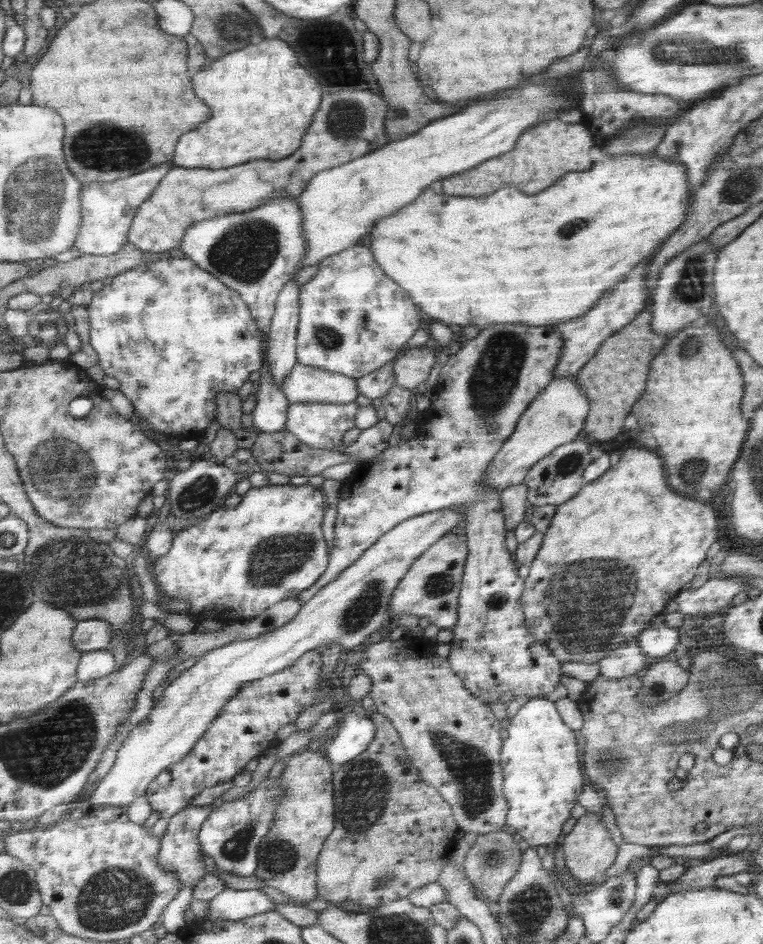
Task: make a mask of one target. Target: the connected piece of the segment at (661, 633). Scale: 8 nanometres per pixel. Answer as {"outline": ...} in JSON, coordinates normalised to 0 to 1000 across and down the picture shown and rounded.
{"outline":[[[875,663],[852,665],[834,677],[836,685],[841,685],[841,692],[855,698],[873,696],[891,682],[891,671]]]}

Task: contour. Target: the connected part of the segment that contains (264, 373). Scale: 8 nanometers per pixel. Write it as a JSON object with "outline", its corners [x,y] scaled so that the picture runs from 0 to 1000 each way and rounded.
{"outline":[[[353,380],[347,381],[347,387],[343,387],[343,392],[341,393],[341,412],[337,414],[337,428],[330,436],[330,443],[333,449],[332,451],[338,453],[341,457],[346,458],[364,458],[366,456],[374,454],[374,449],[376,447],[376,434],[380,430],[379,424],[375,422],[372,414],[360,408],[358,404],[358,398],[353,395],[353,390],[355,390]]]}

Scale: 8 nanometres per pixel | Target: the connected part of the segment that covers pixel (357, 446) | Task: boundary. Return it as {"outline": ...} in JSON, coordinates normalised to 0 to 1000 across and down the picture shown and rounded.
{"outline":[[[505,444],[484,454],[473,456],[465,468],[450,474],[450,480],[469,484],[472,488],[490,487],[494,481],[509,475],[509,463],[514,460],[515,449]]]}

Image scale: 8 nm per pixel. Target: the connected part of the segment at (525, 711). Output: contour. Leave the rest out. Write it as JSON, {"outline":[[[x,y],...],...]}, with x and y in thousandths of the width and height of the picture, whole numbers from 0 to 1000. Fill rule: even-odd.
{"outline":[[[700,738],[689,744],[670,761],[668,767],[663,772],[666,781],[663,782],[663,794],[658,794],[658,807],[663,807],[663,811],[658,811],[658,816],[663,816],[663,841],[662,844],[667,851],[667,867],[663,870],[668,880],[672,880],[680,890],[688,890],[695,897],[717,896],[720,899],[727,897],[737,889],[737,873],[750,864],[752,854],[758,854],[758,850],[763,850],[763,837],[768,837],[768,831],[773,832],[773,819],[768,816],[768,806],[765,805],[765,797],[760,797],[765,792],[765,785],[760,783],[759,773],[750,773],[747,769],[739,767],[726,744],[714,738]]]}

